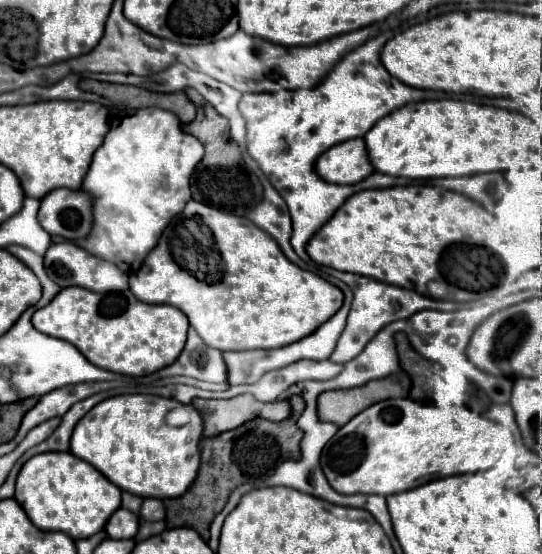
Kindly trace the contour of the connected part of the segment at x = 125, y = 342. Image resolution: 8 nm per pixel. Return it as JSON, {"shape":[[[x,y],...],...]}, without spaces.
{"shape":[[[82,287],[62,289],[46,307],[32,315],[38,331],[70,341],[90,363],[130,377],[150,375],[176,361],[186,343],[188,319],[172,305],[136,301],[130,291],[94,293]]]}

